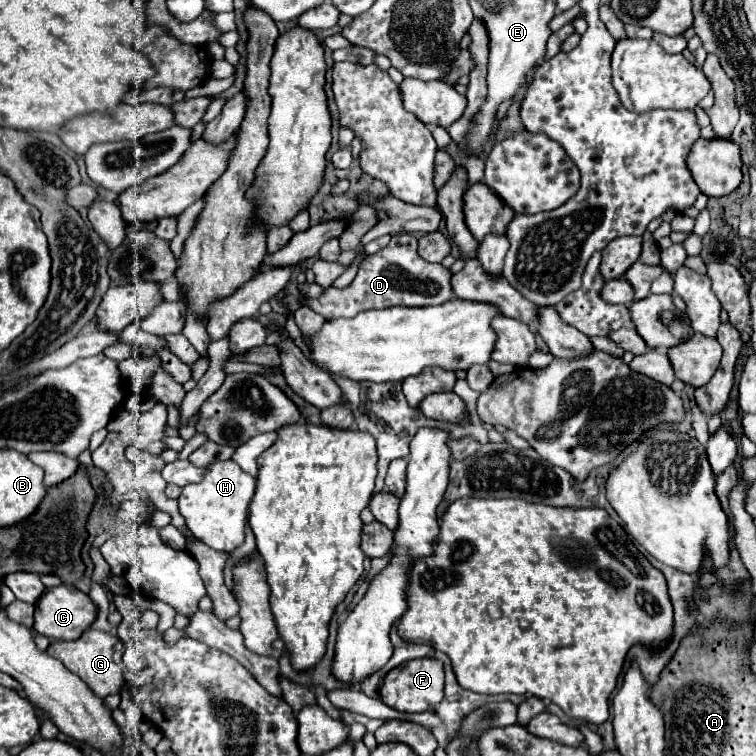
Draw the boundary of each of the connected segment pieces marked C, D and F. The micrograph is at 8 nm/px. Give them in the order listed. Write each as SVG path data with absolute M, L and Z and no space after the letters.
M57 586L57 588L47 588L43 592L43 596L39 598L37 606L35 606L35 624L33 628L47 636L47 638L61 638L61 640L75 640L79 638L97 618L97 606L93 604L93 600L77 590L75 586Z
M401 232L393 236L389 246L367 256L355 280L347 288L327 288L319 298L307 298L307 306L327 318L353 318L363 310L389 306L435 306L453 298L451 272L441 264L431 264L417 254L417 238Z
M417 658L407 662L405 666L393 668L381 688L379 688L379 698L391 706L391 708L409 708L409 710L399 710L399 712L427 712L433 710L441 700L443 700L443 662L437 658Z

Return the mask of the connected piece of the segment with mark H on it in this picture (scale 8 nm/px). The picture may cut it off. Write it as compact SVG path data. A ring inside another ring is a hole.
M217 460L205 466L201 482L187 484L179 496L179 512L187 528L207 546L223 552L233 552L245 540L247 506L255 492L255 478L239 468L233 460Z

